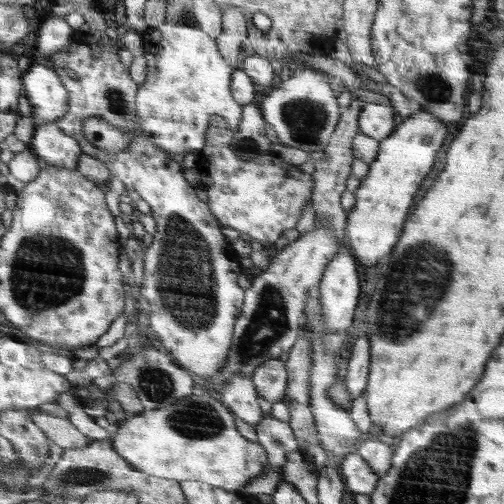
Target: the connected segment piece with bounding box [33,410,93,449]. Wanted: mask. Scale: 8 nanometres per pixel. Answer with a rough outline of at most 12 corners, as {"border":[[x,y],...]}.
{"border":[[37,410],[33,421],[64,449],[93,442],[67,418]]}

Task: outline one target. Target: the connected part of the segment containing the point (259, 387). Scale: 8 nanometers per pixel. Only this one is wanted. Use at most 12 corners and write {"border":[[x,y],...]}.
{"border":[[271,358],[252,380],[259,396],[280,402],[287,387],[285,363]]}

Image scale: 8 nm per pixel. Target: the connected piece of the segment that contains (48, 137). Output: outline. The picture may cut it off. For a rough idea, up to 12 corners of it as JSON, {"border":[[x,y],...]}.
{"border":[[57,122],[37,128],[31,147],[50,164],[76,170],[85,154]]}

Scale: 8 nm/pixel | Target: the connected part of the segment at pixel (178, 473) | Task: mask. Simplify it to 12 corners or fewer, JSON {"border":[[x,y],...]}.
{"border":[[210,391],[112,428],[152,476],[239,492],[268,467]]}

